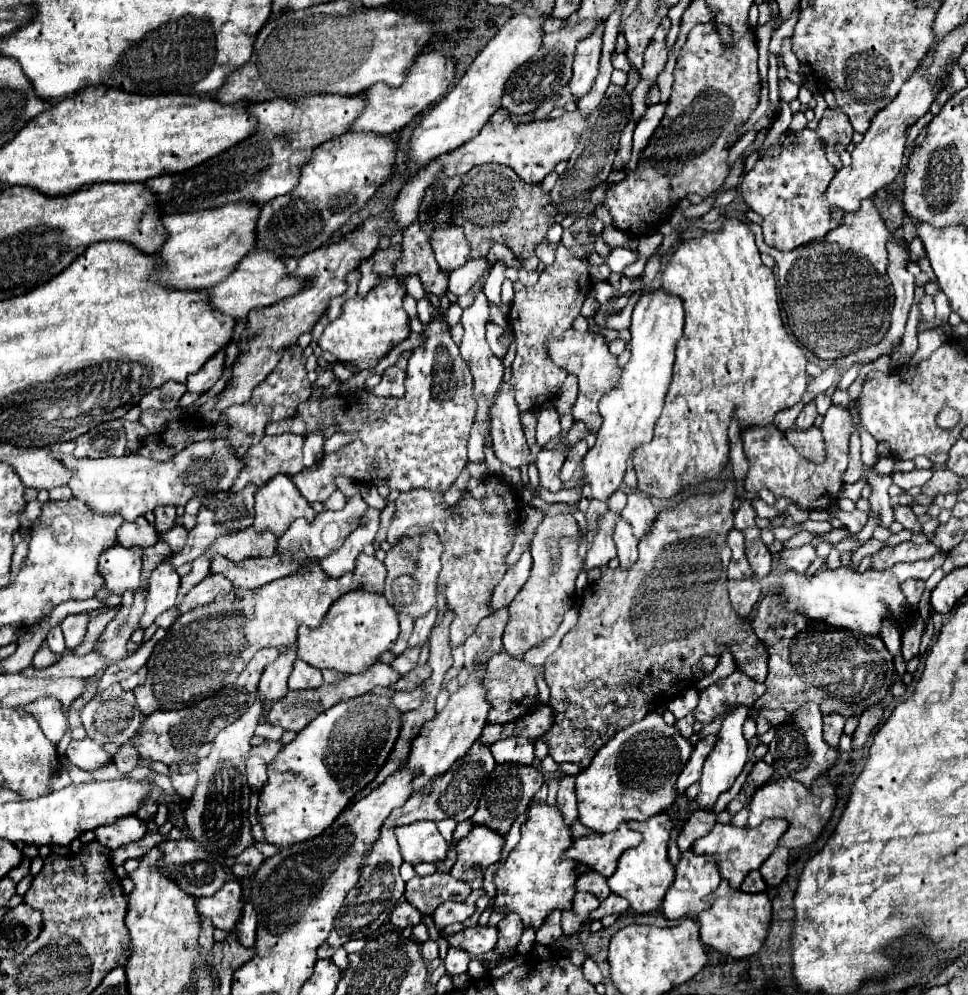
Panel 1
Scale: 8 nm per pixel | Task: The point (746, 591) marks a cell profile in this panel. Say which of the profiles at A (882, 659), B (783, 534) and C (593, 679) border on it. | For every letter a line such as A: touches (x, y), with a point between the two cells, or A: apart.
A: touches (756, 604)
B: apart
C: touches (731, 604)

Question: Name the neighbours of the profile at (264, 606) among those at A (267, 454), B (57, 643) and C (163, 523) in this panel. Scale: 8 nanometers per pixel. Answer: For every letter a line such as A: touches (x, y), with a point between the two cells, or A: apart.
A: apart
B: apart
C: apart

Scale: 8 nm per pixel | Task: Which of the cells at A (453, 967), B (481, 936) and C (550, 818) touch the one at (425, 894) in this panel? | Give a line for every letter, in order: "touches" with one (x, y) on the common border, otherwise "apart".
A: apart
B: apart
C: apart

